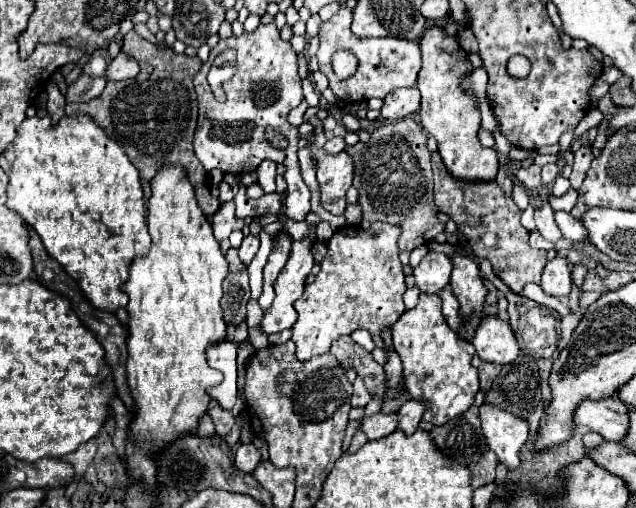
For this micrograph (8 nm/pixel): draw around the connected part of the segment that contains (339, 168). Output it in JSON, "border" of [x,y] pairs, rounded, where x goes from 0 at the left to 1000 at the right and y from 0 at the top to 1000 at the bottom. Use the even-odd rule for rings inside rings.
{"border":[[[497,299],[500,311],[500,358],[503,358],[503,398],[513,413],[538,425],[544,413],[544,374],[553,366],[557,315],[544,299],[531,307]]]}

